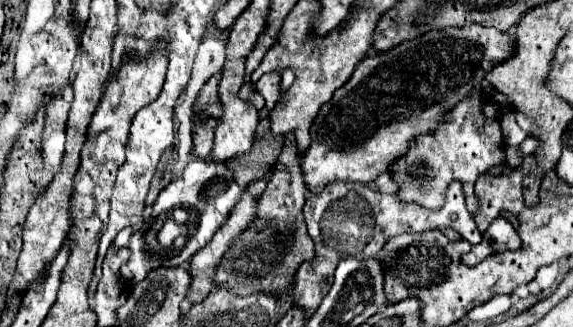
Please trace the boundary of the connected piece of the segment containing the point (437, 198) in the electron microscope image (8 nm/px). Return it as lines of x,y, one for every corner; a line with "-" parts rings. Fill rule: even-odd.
471,91
469,97
465,97
459,105
455,105
451,113
447,113
443,127
435,129
435,133
423,133
421,137
411,141
409,151
403,157
399,157
389,167
389,171
395,177
397,197
401,201
417,203
431,211
437,211
445,205
449,183
461,181
467,209
475,213
477,201
473,187
477,177
503,161
505,161
505,141
501,135
497,109
493,103
491,105
483,103
481,93

